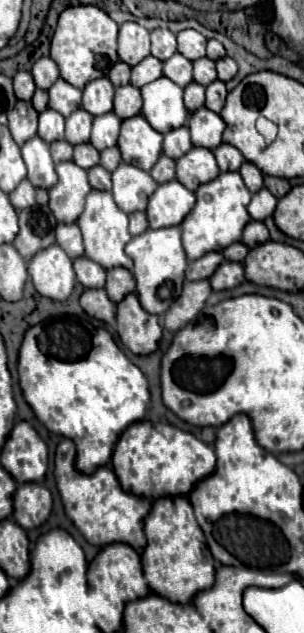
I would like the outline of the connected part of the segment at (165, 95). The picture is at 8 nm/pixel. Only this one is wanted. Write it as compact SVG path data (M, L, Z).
M161 78L145 84L141 88L143 96L143 116L157 128L157 132L167 134L173 128L187 124L189 114L183 106L183 88L169 78Z

